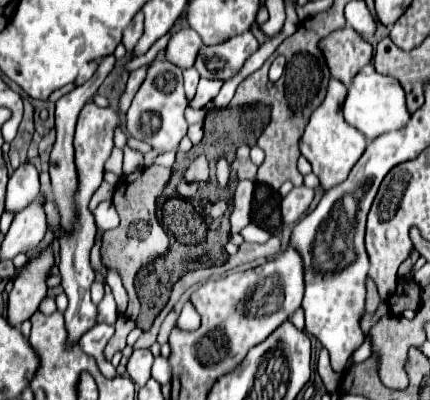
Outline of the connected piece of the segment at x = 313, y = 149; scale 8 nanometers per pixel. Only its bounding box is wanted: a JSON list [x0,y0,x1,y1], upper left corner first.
[300,79,366,191]

